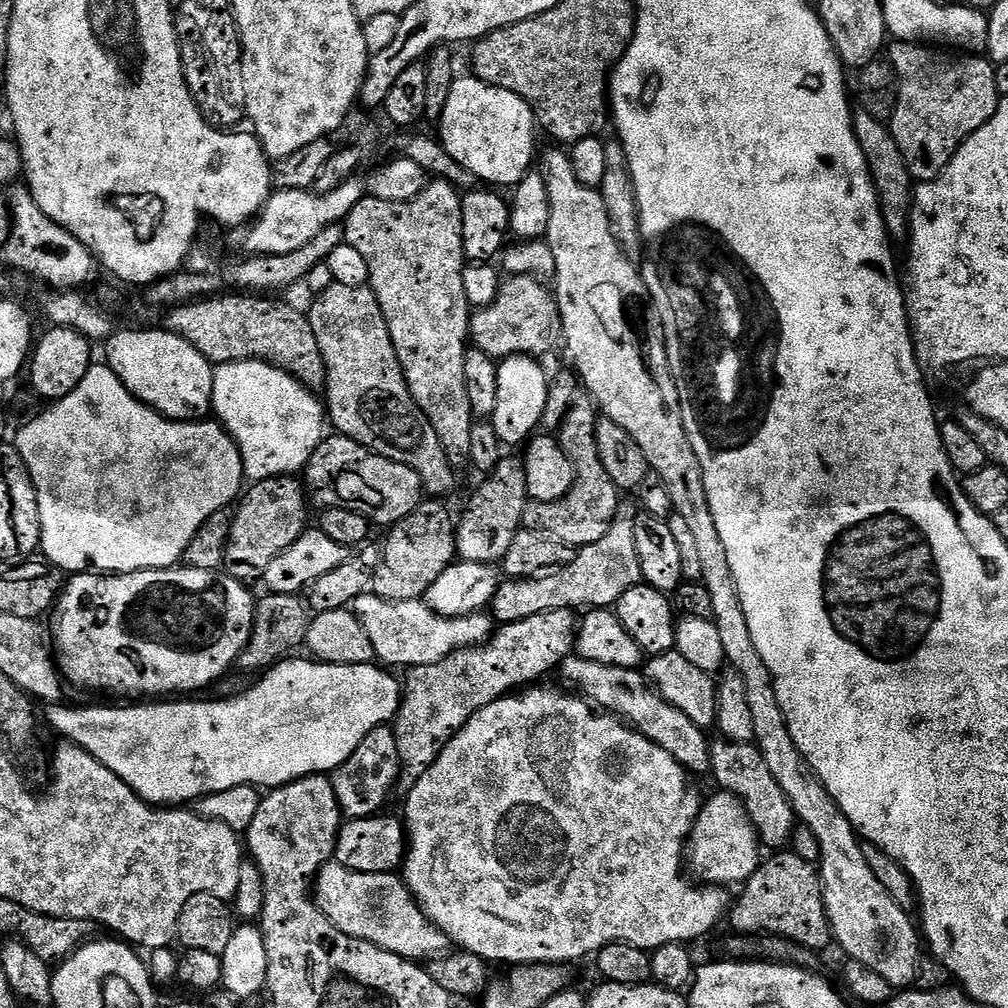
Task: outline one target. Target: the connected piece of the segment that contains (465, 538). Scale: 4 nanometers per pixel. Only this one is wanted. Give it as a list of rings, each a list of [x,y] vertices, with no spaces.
[[[505,458],[494,466],[492,472],[480,484],[480,489],[472,496],[468,509],[458,516],[456,524],[456,554],[466,562],[482,562],[499,565],[514,534],[518,534],[524,523],[524,507],[530,502],[526,478],[524,477],[523,459]]]

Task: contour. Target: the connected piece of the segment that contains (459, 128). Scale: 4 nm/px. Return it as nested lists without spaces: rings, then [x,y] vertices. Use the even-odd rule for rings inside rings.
[[[471,74],[461,75],[454,82],[454,90],[450,90],[450,98],[446,101],[446,110],[439,118],[438,127],[439,143],[444,145],[450,158],[466,166],[466,170],[470,170],[470,174],[474,174],[477,181],[485,185],[514,186],[533,167],[532,159],[536,156],[536,132],[538,136],[536,116],[532,112],[531,104],[527,104],[523,98],[510,90],[477,80]]]

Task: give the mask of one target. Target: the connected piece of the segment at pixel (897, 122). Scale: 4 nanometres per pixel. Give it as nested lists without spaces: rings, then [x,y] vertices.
[[[923,43],[892,45],[886,56],[898,77],[896,109],[890,121],[894,142],[898,142],[902,158],[906,158],[913,181],[933,180],[946,170],[950,158],[954,158],[966,138],[994,118],[1002,99],[996,70],[993,61],[980,54],[939,52],[936,49],[939,47]]]

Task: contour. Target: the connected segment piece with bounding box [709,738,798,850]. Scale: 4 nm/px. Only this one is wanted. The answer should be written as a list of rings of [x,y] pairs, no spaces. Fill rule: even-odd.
[[[716,738],[711,741],[709,752],[710,776],[716,779],[715,787],[740,799],[761,845],[765,849],[772,848],[768,850],[787,849],[798,827],[796,811],[790,806],[786,794],[782,794],[774,774],[770,774],[770,766],[766,766],[766,758],[762,758],[760,749],[755,743],[738,744],[733,740]]]

